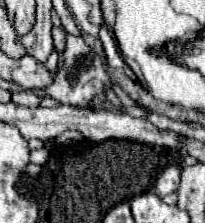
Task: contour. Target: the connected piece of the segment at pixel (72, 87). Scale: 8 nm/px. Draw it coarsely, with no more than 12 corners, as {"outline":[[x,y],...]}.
{"outline":[[66,34],[62,66],[46,86],[60,104],[86,108],[110,86],[100,56]]}

